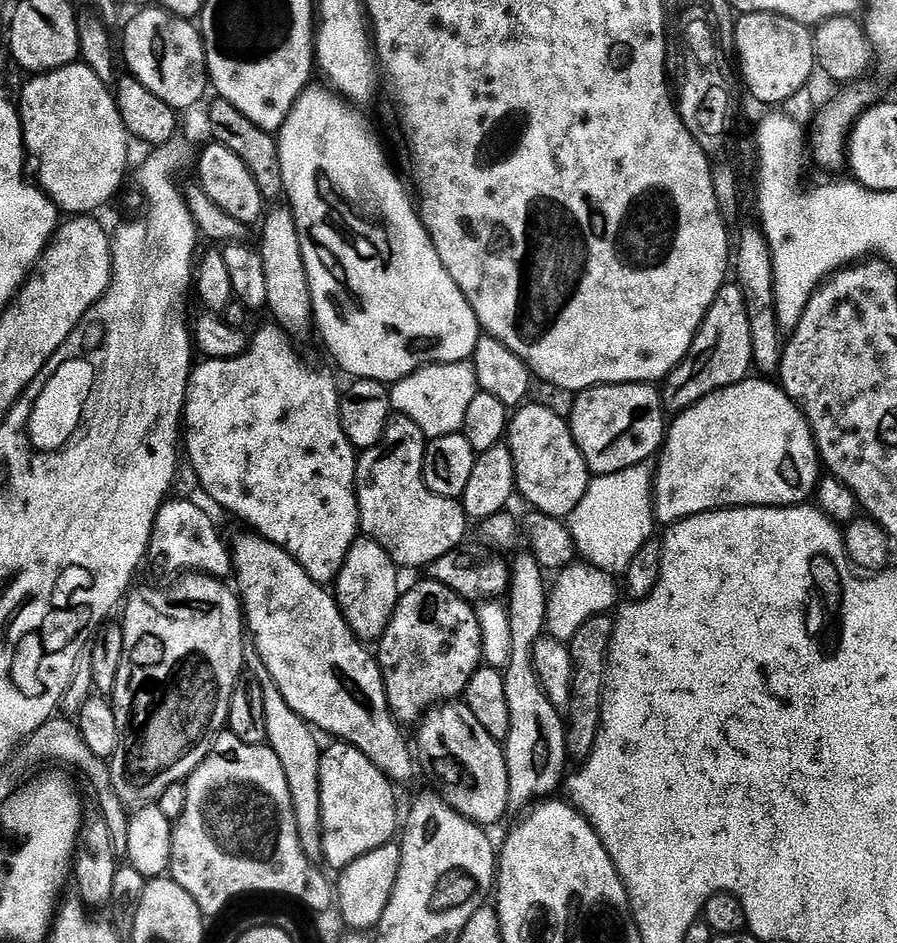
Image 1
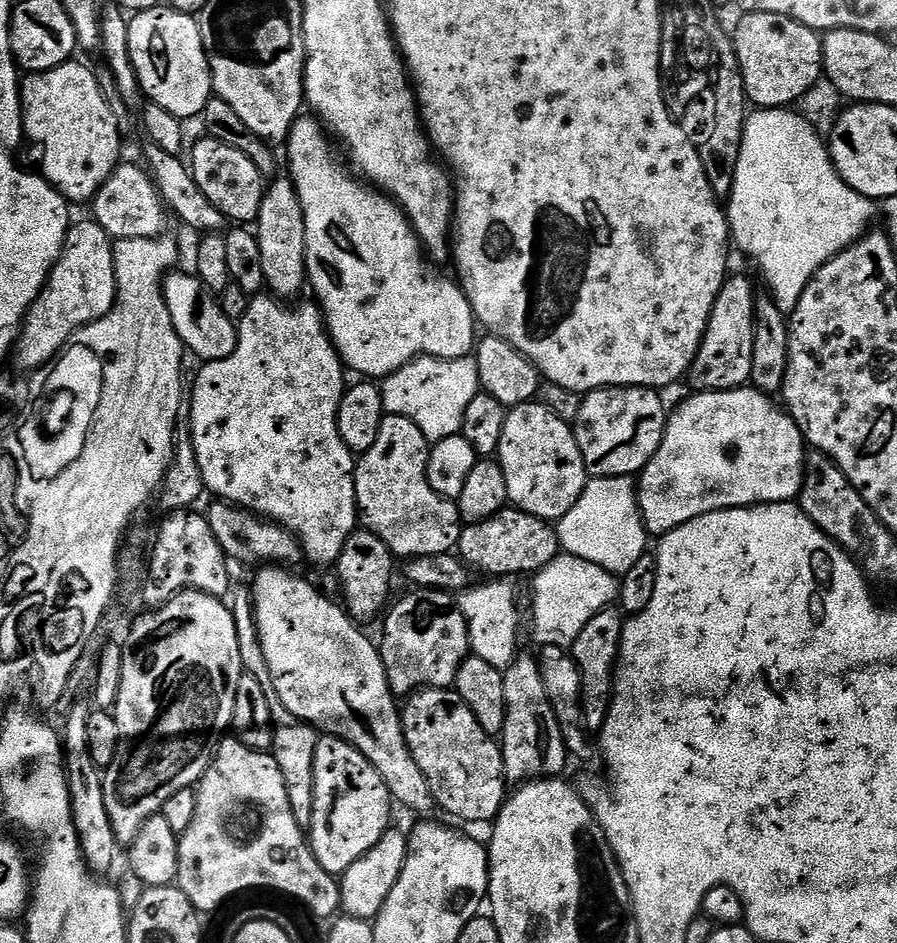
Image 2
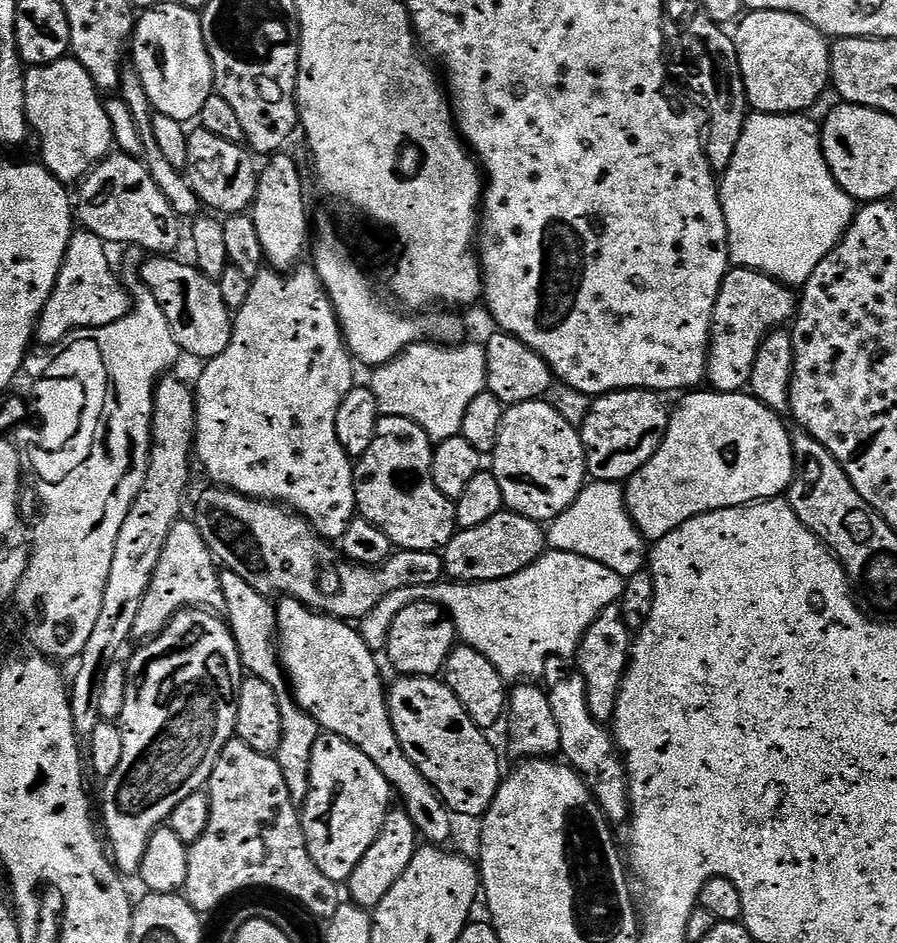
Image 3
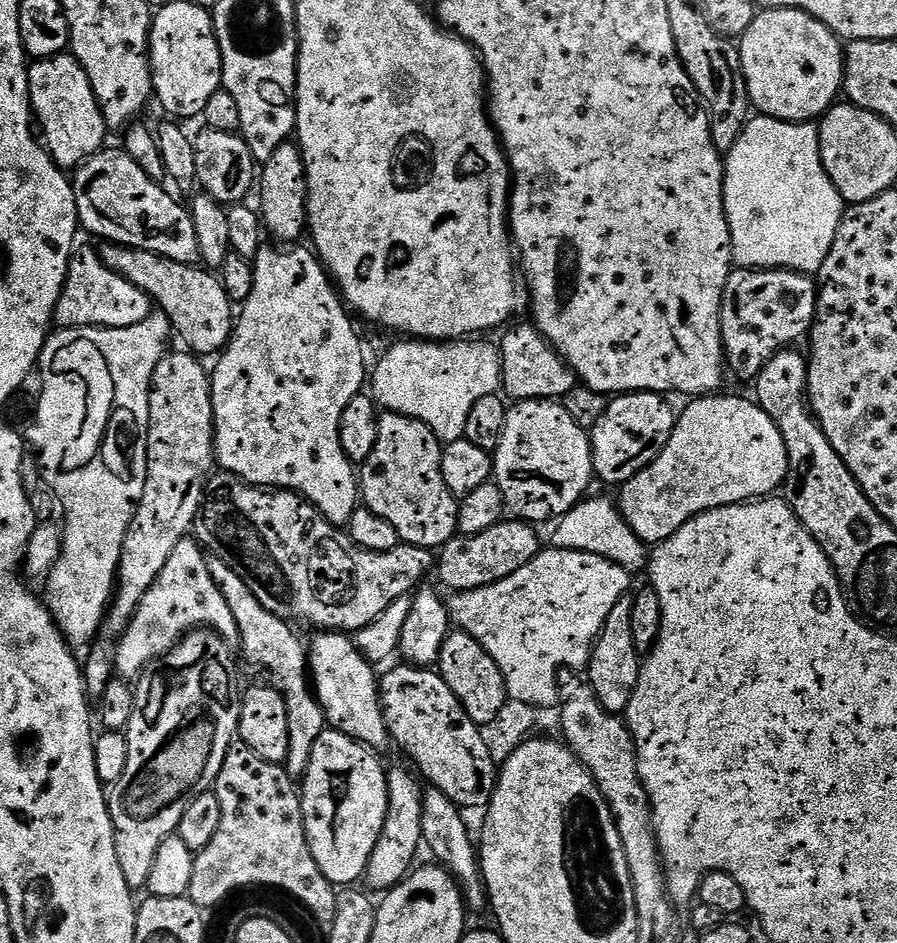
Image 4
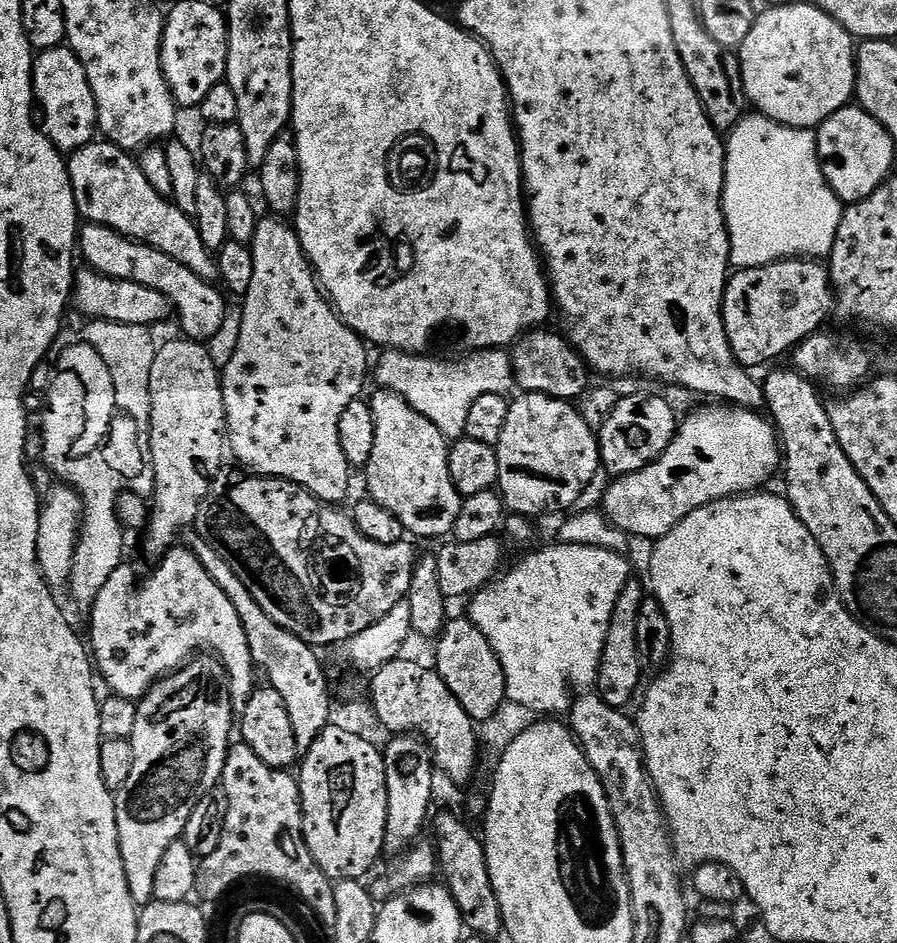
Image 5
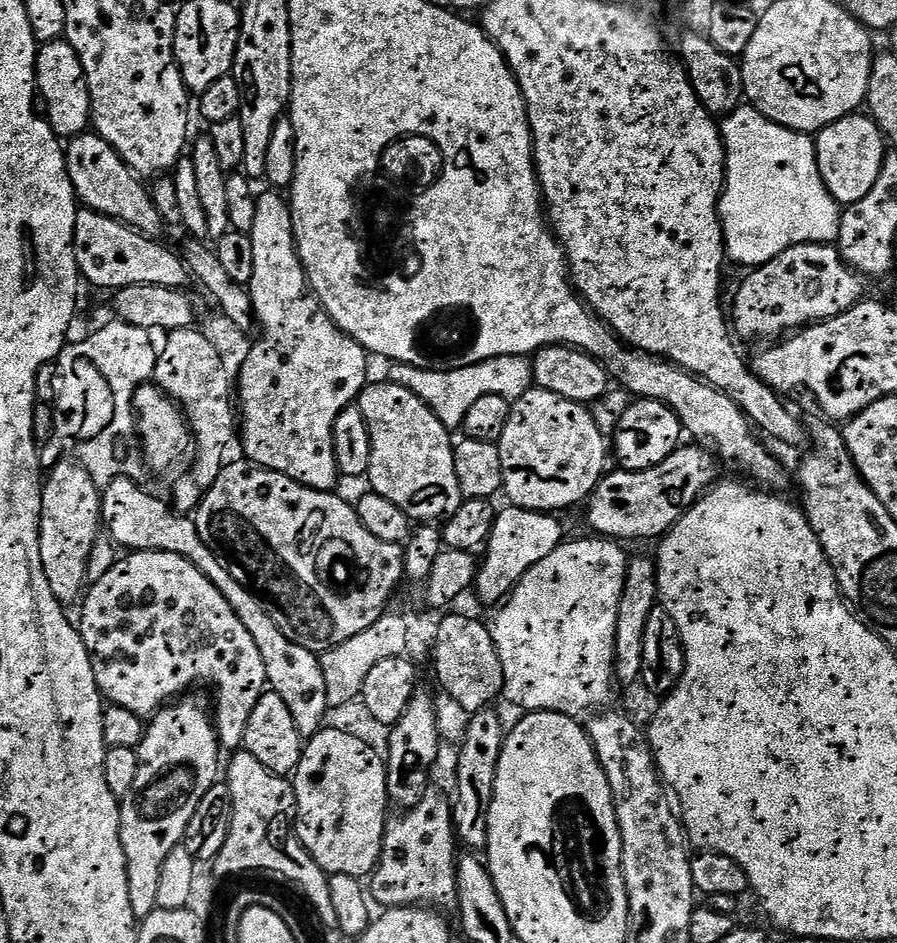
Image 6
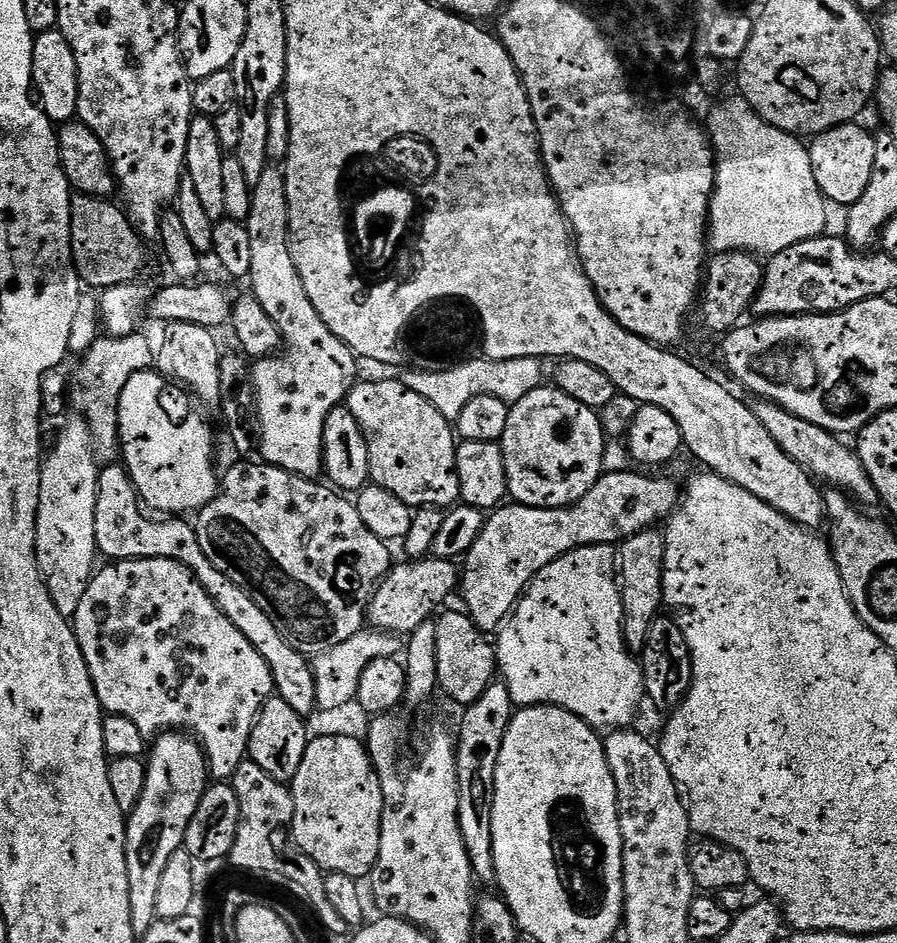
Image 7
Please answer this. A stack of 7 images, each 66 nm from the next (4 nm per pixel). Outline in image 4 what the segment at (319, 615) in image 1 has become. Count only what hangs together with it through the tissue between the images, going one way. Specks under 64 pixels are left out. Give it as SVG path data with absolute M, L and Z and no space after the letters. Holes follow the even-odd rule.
M331 630L315 633L308 648L310 683L316 701L322 706L324 719L335 731L359 740L373 750L389 746L390 737L384 721L384 710L380 704L380 685L374 664L357 648L351 635ZM428 786L424 788L424 813L422 814L422 834L425 847L432 852L441 867L447 869L457 880L464 895L465 905L472 911L487 907L487 888L480 873L479 851L474 841L474 832L464 821L465 813L450 800L442 790Z

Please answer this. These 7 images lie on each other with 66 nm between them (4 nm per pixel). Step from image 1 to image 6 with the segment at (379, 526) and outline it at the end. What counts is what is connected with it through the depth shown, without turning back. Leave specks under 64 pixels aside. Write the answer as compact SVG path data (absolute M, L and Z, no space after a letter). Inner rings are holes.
M369 383L358 397L358 407L370 434L367 487L394 502L409 520L420 524L444 522L464 503L455 469L453 433L406 386Z

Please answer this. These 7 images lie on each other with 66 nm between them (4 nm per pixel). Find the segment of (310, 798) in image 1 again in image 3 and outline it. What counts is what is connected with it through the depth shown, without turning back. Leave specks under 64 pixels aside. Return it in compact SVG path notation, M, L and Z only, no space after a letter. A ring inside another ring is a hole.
M227 570L220 573L220 585L224 595L223 611L228 612L226 623L238 646L240 663L244 665L245 673L262 678L262 682L269 684L270 690L274 690L278 698L278 706L282 710L282 742L274 759L282 770L282 778L286 778L290 798L297 806L302 806L310 790L310 758L314 754L314 742L318 742L322 734L320 723L297 706L296 699L292 697L292 691L288 687L288 677L285 676L284 666L280 663L273 601L258 594L258 590L254 590L254 586L246 582L246 578L238 578L238 574Z

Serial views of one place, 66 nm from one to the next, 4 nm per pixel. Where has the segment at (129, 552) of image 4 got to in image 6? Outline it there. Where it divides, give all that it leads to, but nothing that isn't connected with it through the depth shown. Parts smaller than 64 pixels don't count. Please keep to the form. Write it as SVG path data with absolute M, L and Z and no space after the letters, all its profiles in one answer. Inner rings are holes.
M195 327L180 328L167 333L168 340L159 349L156 357L154 383L182 409L187 425L194 437L196 465L172 488L175 511L181 514L195 513L200 507L204 493L216 481L226 463L224 455L232 444L232 435L238 432L238 412L228 399L234 396L234 380L224 369L224 360L216 344L208 336L196 332Z

